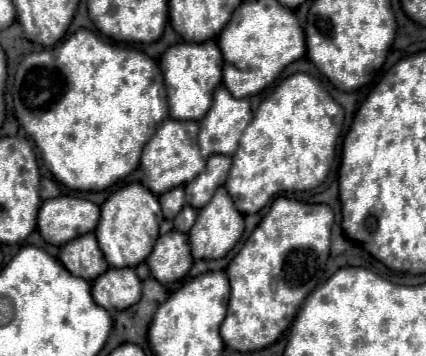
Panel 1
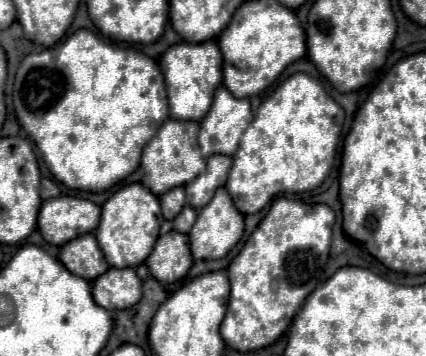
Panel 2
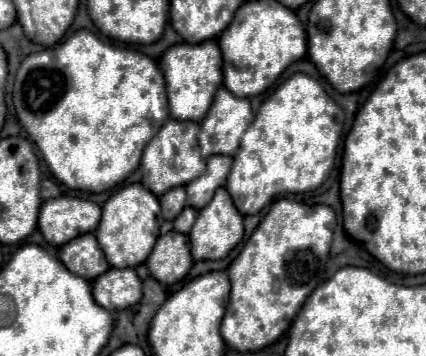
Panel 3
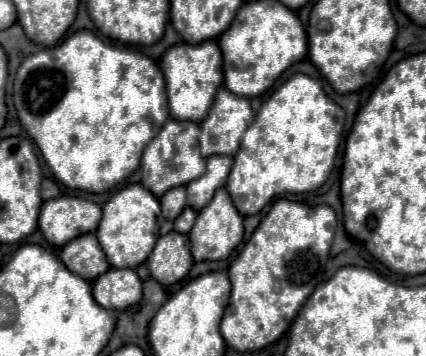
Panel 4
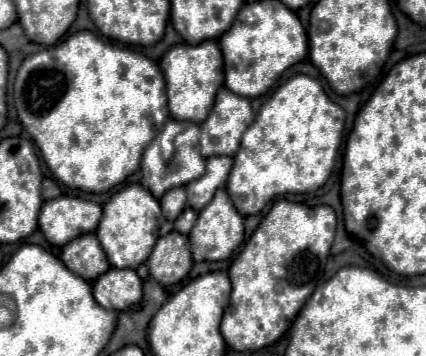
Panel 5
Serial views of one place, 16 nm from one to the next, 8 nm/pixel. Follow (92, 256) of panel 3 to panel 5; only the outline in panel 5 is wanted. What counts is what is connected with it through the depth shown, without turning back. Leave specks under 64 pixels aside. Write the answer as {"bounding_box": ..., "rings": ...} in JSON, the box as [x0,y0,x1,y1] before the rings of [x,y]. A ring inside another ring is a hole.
{"bounding_box":[60,234,110,282],"rings":[[[84,234],[68,242],[62,248],[60,258],[74,274],[82,276],[88,282],[96,280],[100,274],[104,274],[110,268],[108,258],[104,256],[104,250],[100,248],[96,234]]]}

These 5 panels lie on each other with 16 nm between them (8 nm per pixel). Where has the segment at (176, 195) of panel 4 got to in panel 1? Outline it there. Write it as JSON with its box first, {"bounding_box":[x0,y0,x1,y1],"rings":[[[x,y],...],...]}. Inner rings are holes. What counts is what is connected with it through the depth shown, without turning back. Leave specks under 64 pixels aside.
{"bounding_box":[160,188,184,220],"rings":[[[172,188],[164,196],[160,196],[162,214],[166,220],[172,220],[184,208],[184,188]]]}

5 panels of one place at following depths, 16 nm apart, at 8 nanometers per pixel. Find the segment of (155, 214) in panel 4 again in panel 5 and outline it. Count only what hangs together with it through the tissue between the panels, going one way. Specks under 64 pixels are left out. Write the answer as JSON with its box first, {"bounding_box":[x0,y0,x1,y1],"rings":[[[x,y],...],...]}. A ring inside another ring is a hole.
{"bounding_box":[96,184,161,268],"rings":[[[128,184],[120,192],[116,192],[104,206],[104,214],[96,230],[96,236],[108,256],[108,262],[114,268],[138,268],[142,262],[146,262],[158,240],[161,218],[159,200],[156,200],[144,186]]]}

